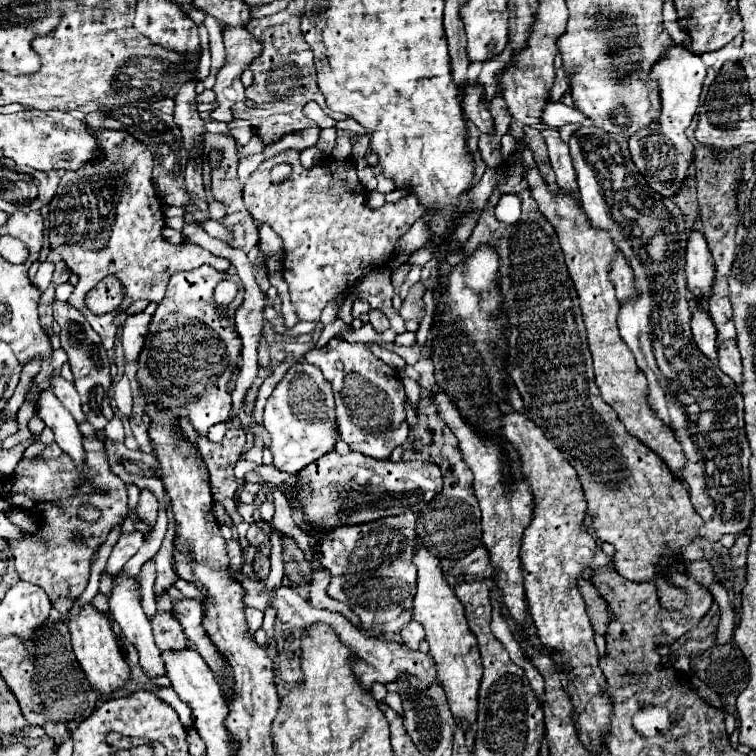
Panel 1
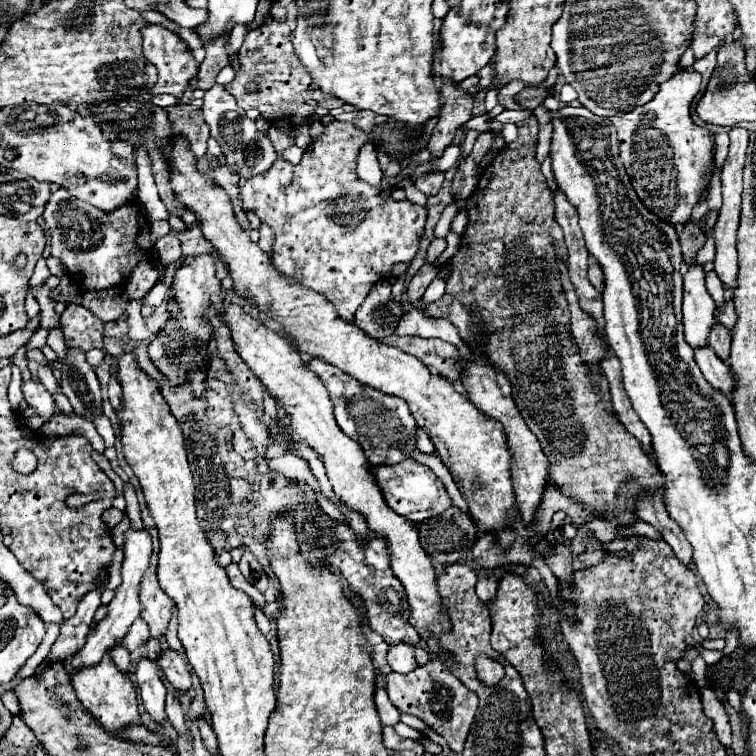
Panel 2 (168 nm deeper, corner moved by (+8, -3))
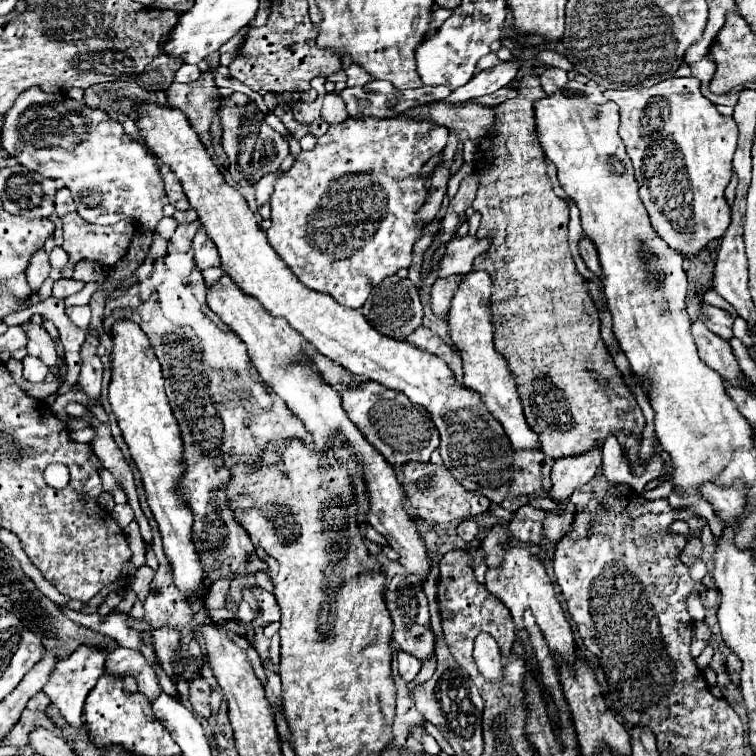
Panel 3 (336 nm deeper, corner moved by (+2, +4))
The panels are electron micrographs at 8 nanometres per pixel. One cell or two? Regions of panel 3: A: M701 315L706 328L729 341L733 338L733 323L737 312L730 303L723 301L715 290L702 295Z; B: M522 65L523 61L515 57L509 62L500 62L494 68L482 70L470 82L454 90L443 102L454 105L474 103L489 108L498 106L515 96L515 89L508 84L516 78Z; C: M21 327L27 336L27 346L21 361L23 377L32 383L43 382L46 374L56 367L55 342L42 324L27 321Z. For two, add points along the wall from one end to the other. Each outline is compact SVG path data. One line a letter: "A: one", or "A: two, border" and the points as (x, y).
A: two, border (703, 303), (722, 307), (734, 317)
B: two, border (507, 86), (498, 88), (490, 93), (472, 97), (464, 103)
C: two, border (25, 354), (35, 355), (51, 368)

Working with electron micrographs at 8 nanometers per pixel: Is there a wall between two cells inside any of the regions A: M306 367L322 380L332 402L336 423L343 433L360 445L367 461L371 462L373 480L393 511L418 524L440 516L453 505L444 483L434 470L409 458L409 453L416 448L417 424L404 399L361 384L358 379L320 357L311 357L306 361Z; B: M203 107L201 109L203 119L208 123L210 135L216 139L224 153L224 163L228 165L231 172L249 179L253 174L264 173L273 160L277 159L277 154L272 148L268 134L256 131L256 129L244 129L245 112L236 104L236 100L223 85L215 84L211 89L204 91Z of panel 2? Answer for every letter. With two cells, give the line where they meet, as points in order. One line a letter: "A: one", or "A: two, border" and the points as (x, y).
A: two, border (408, 458), (394, 464), (371, 466)
B: one

